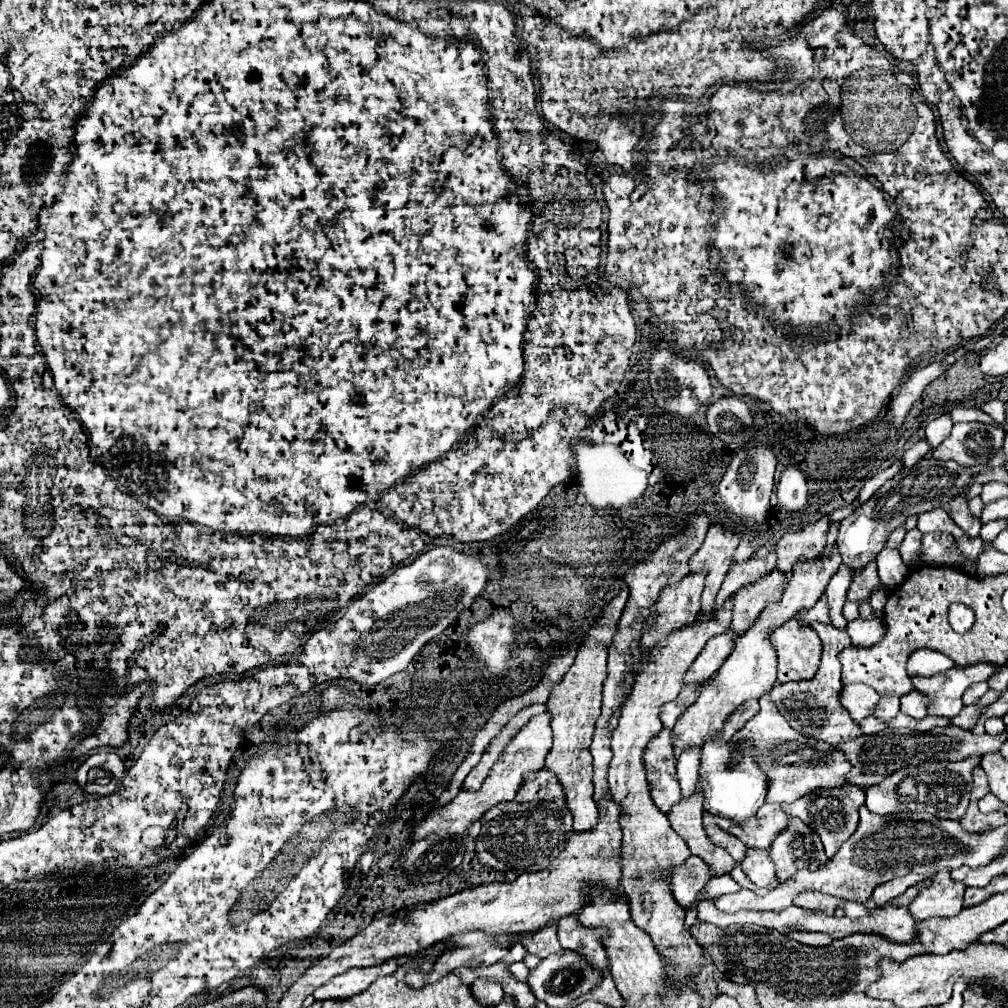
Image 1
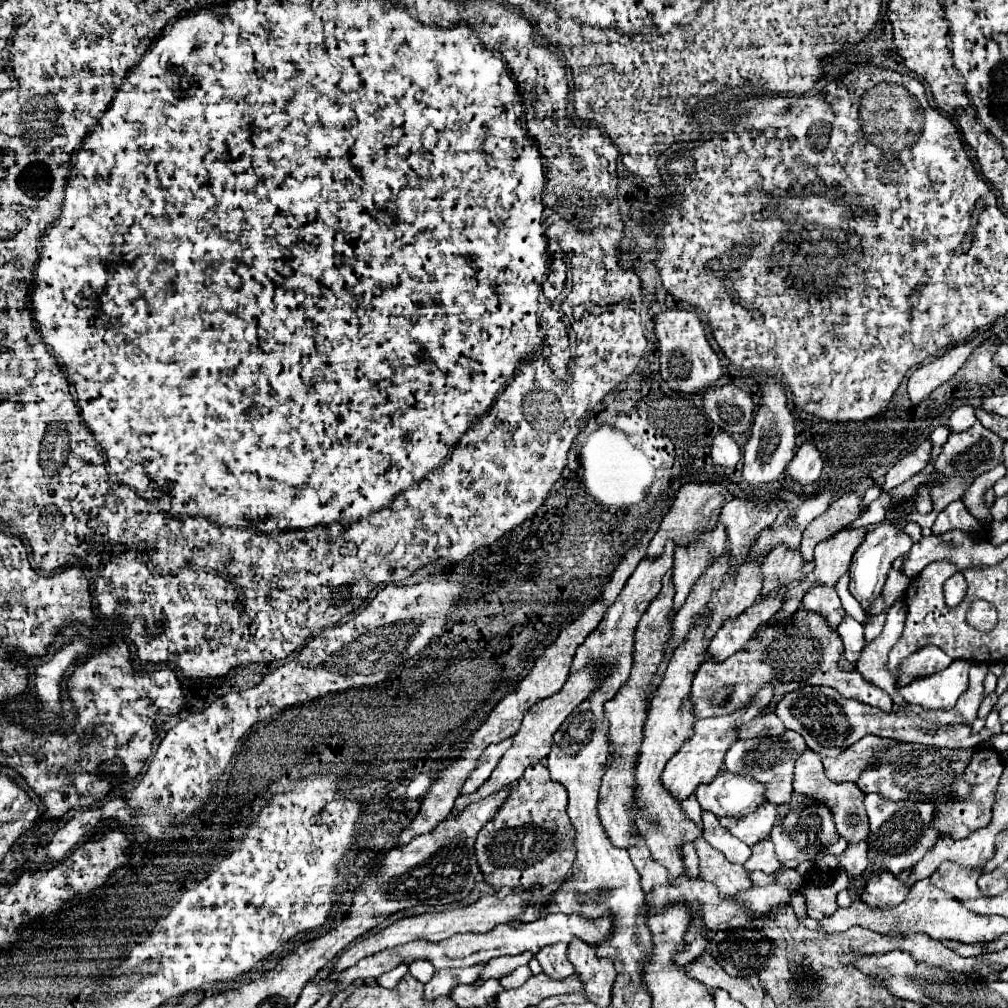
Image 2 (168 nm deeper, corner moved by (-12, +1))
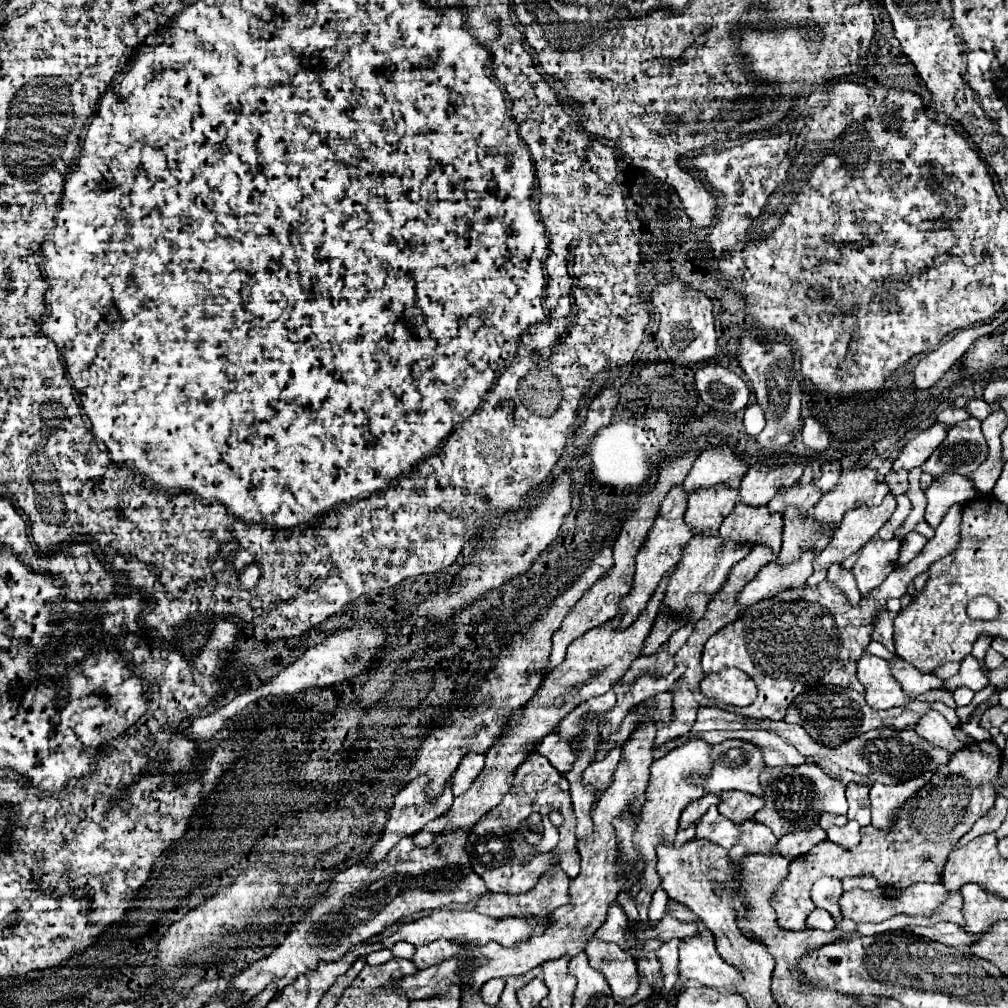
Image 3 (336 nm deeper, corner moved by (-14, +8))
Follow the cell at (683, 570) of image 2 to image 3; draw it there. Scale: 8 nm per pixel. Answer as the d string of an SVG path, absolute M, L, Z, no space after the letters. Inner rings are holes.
M707 488L691 492L689 508L685 512L685 522L695 534L709 532L717 534L725 516L735 508L739 492L733 488Z

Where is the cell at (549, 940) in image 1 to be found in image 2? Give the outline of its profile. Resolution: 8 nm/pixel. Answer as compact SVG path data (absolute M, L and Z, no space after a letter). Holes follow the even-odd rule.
M557 943L553 947L543 947L535 957L547 975L555 979L563 979L573 973L573 965L569 963L565 951L567 951L567 943Z

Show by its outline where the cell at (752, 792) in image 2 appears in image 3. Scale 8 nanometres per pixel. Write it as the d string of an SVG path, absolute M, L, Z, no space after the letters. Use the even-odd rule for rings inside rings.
M705 794L705 796L701 796L699 800L687 804L687 808L683 810L683 816L681 816L681 820L679 820L679 830L685 830L685 828L691 826L693 822L697 822L697 820L707 812L707 808L713 806L713 804L715 804L715 806L719 804L719 796L715 796L715 794Z

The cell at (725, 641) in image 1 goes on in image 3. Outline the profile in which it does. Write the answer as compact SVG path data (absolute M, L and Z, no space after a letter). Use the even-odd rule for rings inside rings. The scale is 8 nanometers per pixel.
M807 550L799 560L791 564L777 564L777 562L767 564L757 574L757 578L749 582L745 590L737 596L737 602L741 604L741 608L747 608L763 598L771 598L779 594L781 590L803 586L813 572L813 560L815 560L815 552Z

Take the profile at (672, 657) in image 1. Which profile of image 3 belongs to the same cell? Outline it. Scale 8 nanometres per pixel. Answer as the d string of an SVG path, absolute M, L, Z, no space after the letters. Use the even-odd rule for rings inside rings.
M737 502L735 510L723 520L719 534L737 542L767 544L773 552L781 548L783 516L773 516L765 508L751 508L749 504Z

